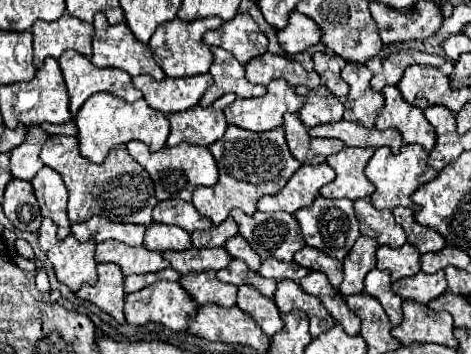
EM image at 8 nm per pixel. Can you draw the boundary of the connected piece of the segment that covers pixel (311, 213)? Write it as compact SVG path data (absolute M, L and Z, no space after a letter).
M318 195L310 207L304 207L296 213L296 219L298 219L298 225L306 239L306 245L316 247L316 249L324 251L328 257L334 257L338 261L344 261L344 257L352 249L354 241L360 237L358 219L354 215L354 207L352 207L350 199L324 199Z

